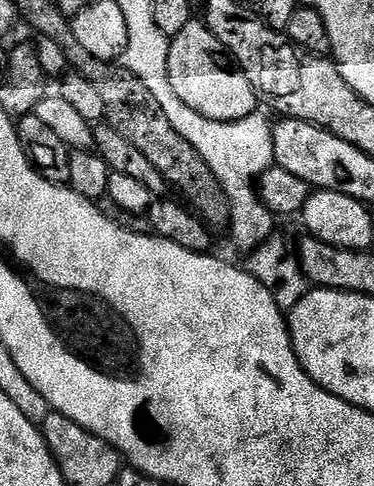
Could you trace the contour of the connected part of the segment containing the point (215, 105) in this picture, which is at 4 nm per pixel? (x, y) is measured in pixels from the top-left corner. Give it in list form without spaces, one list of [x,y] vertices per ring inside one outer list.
[[[191,19],[180,35],[170,38],[166,66],[172,91],[176,91],[192,111],[204,115],[204,119],[239,121],[259,108],[260,98],[252,83],[248,83],[241,69],[235,66],[233,57],[218,42],[216,35],[212,35],[205,20]]]

